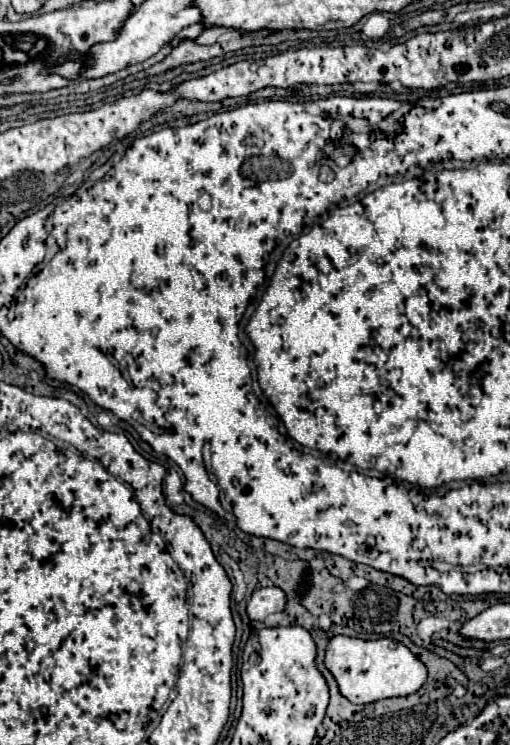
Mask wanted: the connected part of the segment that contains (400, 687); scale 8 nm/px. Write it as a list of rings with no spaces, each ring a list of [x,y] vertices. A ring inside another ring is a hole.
[[[334,636],[328,644],[324,664],[334,674],[340,694],[354,704],[370,704],[382,698],[408,696],[426,682],[424,662],[402,642],[392,638],[362,640],[350,636]]]

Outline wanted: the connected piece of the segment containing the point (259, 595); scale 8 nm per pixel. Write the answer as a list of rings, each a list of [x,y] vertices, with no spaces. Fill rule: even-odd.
[[[258,588],[250,602],[248,602],[248,616],[250,620],[264,620],[268,614],[274,612],[282,612],[286,606],[286,594],[282,592],[282,588]]]

